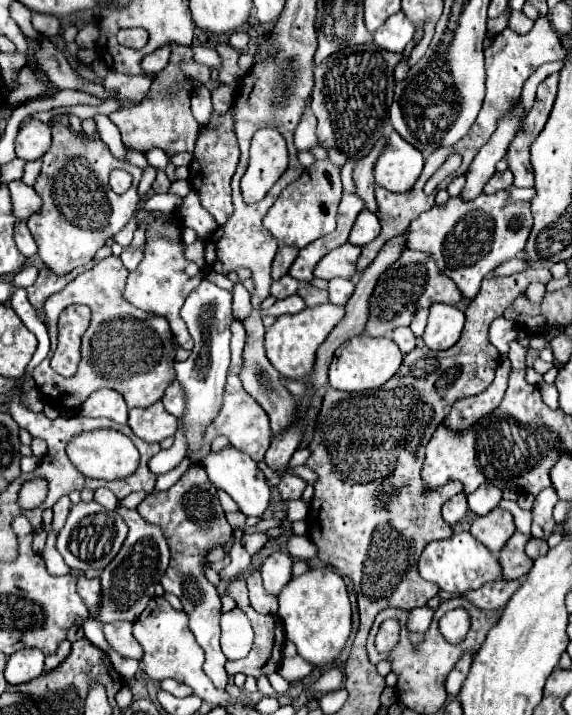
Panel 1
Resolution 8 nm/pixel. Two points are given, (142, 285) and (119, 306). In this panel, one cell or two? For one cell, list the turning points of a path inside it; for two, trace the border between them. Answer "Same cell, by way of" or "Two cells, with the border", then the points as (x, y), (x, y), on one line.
Two cells, with the border (130, 272), (126, 280), (125, 290), (123, 291), (127, 301), (132, 303), (137, 309), (142, 309), (165, 318), (169, 322), (169, 327), (177, 347)

